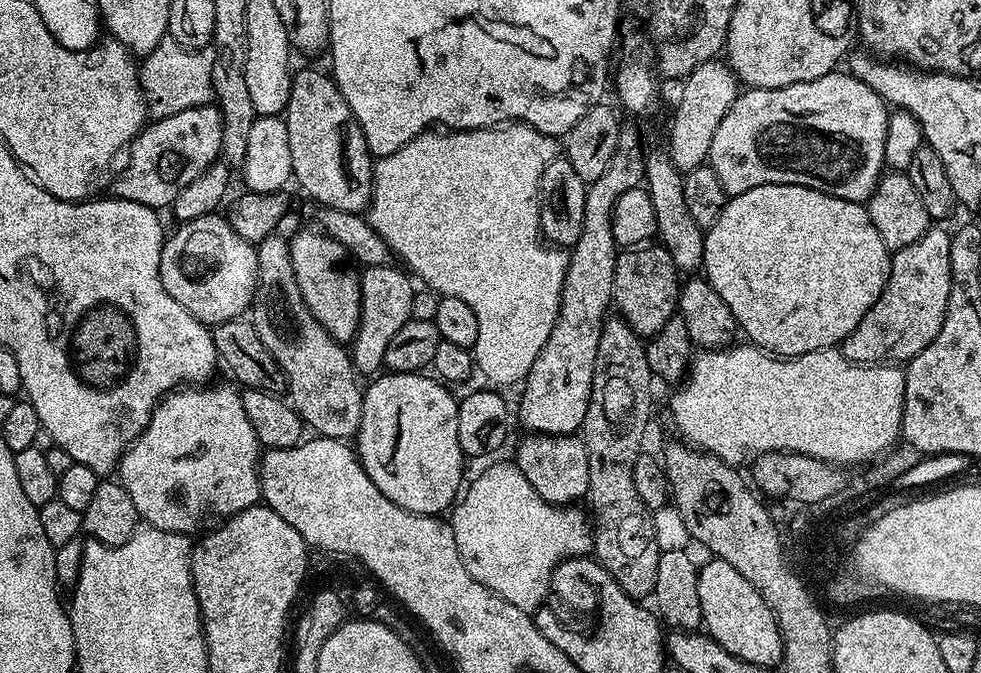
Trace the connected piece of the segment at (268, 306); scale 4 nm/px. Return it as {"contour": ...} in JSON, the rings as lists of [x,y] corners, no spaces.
{"contour":[[[267,236],[257,247],[256,257],[258,274],[250,319],[254,330],[258,330],[258,338],[262,338],[262,346],[270,350],[282,370],[287,399],[316,436],[351,441],[360,425],[364,398],[361,385],[356,385],[358,376],[349,349],[341,341],[330,338],[318,318],[310,314],[302,290],[298,290],[298,280],[294,278],[285,237]]]}

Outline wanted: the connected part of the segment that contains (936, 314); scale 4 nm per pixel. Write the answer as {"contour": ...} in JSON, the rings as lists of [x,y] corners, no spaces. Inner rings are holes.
{"contour":[[[930,226],[918,242],[891,253],[890,274],[878,302],[866,310],[866,318],[844,340],[842,351],[847,360],[855,364],[907,362],[936,337],[950,302],[951,241],[949,229]]]}

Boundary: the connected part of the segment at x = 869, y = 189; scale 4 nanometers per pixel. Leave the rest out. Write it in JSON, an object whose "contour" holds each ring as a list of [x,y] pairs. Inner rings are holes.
{"contour":[[[833,70],[822,78],[781,88],[748,88],[737,95],[730,110],[726,110],[726,118],[722,118],[718,130],[714,130],[714,142],[710,142],[707,159],[729,197],[746,194],[746,190],[754,190],[754,186],[793,184],[855,204],[871,198],[886,168],[884,155],[890,108],[866,82],[840,71]]]}

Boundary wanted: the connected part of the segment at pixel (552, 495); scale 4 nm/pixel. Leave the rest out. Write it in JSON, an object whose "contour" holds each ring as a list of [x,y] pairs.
{"contour":[[[528,434],[516,448],[514,463],[522,470],[526,482],[538,490],[538,494],[551,504],[572,506],[583,501],[588,494],[590,482],[590,458],[579,435],[541,436]]]}

